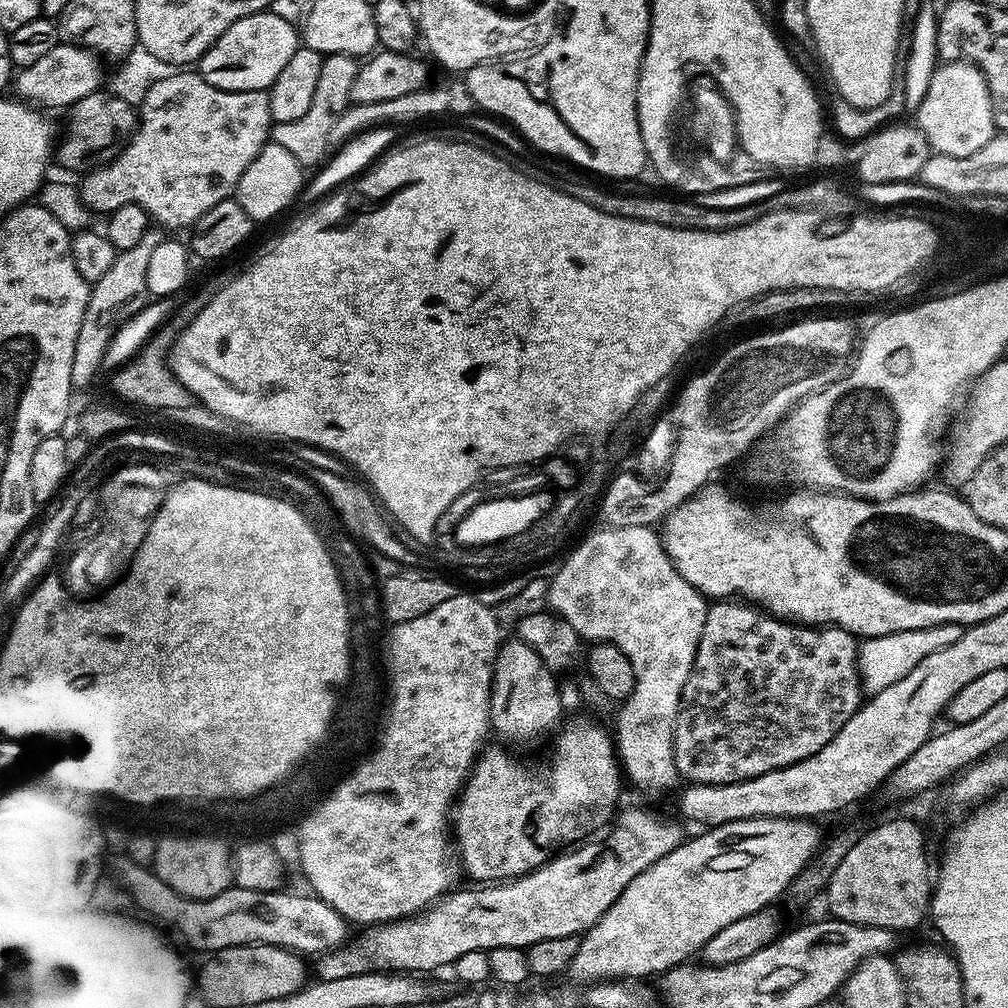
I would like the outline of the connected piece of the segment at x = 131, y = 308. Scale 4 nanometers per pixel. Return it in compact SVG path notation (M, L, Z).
M149 230L142 238L142 242L138 242L138 246L130 246L130 250L117 252L110 270L91 285L86 302L86 314L82 318L82 326L78 329L78 342L74 342L73 389L80 390L95 378L96 371L99 370L120 324L126 323L131 316L138 315L143 310L144 303L149 303L146 269L154 246L158 246L161 239L159 231Z

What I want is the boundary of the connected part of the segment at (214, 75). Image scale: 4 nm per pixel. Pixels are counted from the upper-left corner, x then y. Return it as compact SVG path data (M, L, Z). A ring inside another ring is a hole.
M270 10L255 12L246 18L238 18L234 26L230 26L220 35L198 61L198 71L203 80L208 80L210 86L218 86L218 90L234 90L245 92L246 90L258 90L263 92L272 87L274 78L278 78L279 72L294 58L296 49L301 47L302 40L298 35L298 28L295 23L286 18L278 18Z

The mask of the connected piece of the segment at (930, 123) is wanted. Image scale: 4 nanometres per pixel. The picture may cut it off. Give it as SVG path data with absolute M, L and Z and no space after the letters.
M949 60L939 66L941 68L933 70L924 88L924 97L916 108L914 124L927 138L933 153L966 158L974 154L974 150L982 150L982 146L986 146L986 142L990 142L998 132L988 80L975 64L966 60Z

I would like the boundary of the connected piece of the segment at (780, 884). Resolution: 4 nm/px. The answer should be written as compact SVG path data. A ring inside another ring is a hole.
M746 818L738 822L719 824L717 828L708 828L701 831L704 833L701 836L694 837L693 840L692 837L685 839L683 844L679 844L674 850L670 850L670 854L658 858L658 862L654 862L654 866L646 866L646 870L642 870L642 874L638 874L638 878L634 878L634 882L630 882L630 886L626 886L626 890L622 890L622 894L618 894L618 902L614 902L614 906L610 906L610 910L606 910L606 914L602 914L602 918L598 918L598 922L593 928L589 928L580 936L578 954L574 954L574 962L570 962L567 975L573 976L571 979L581 985L595 984L601 980L615 980L617 978L652 978L648 976L656 978L674 966L691 961L695 957L692 956L695 952L696 955L703 953L706 942L710 942L710 938L714 938L714 934L718 934L718 930L730 926L730 922L738 922L738 918L746 918L758 910L775 905L777 903L775 900L779 896L781 899L787 893L793 878L820 851L822 835L820 836L820 828L816 824L819 823L812 818Z

